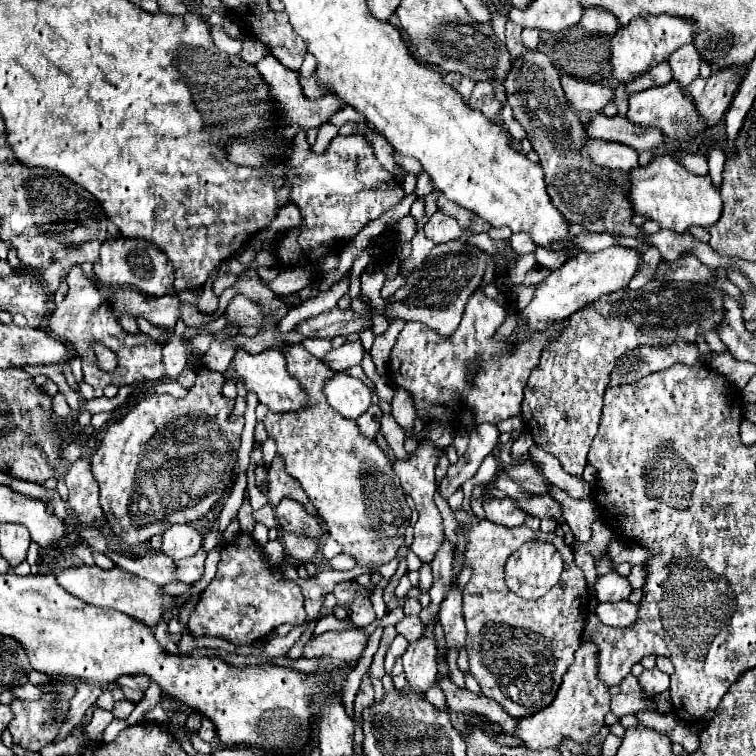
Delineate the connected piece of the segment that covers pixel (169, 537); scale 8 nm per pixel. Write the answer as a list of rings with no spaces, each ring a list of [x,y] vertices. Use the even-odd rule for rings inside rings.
[[[172,525],[162,535],[162,551],[172,559],[186,559],[198,553],[202,535],[190,525]]]

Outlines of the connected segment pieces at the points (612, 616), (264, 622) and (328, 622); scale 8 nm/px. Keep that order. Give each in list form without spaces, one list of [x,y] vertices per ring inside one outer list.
[[[618,601],[618,603],[598,603],[596,607],[598,619],[608,627],[628,627],[638,617],[638,605],[630,601]]]
[[[238,533],[232,541],[226,543],[226,547],[220,549],[220,561],[216,577],[210,581],[210,585],[202,591],[196,609],[190,615],[188,621],[188,635],[192,637],[220,637],[234,645],[252,645],[254,641],[262,641],[268,633],[272,633],[282,623],[292,623],[294,627],[300,625],[306,619],[304,611],[304,597],[300,593],[300,587],[296,581],[288,579],[278,565],[272,565],[266,561],[266,555],[262,553],[262,547],[254,541],[248,533]]]
[[[328,615],[328,617],[322,617],[322,619],[316,623],[316,627],[314,627],[314,631],[312,631],[312,637],[322,635],[324,631],[342,631],[342,629],[348,627],[348,625],[352,625],[350,619],[338,621],[334,615]]]

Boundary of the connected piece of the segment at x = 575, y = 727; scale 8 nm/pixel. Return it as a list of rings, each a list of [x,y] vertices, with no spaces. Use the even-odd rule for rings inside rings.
[[[582,643],[582,647],[576,651],[574,663],[568,667],[564,675],[564,681],[556,693],[556,701],[552,701],[548,709],[542,709],[540,713],[534,713],[532,717],[524,717],[518,721],[514,737],[520,739],[520,747],[558,747],[564,739],[572,739],[574,743],[582,745],[606,725],[604,717],[606,713],[610,713],[610,691],[596,677],[596,653],[598,649],[594,643]]]

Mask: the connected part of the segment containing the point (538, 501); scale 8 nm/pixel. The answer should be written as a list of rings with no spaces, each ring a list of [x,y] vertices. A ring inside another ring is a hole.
[[[534,495],[528,499],[516,499],[516,507],[520,511],[524,511],[526,515],[534,515],[538,519],[562,517],[560,505],[556,505],[556,501],[552,501],[552,497],[548,497],[548,495]]]

